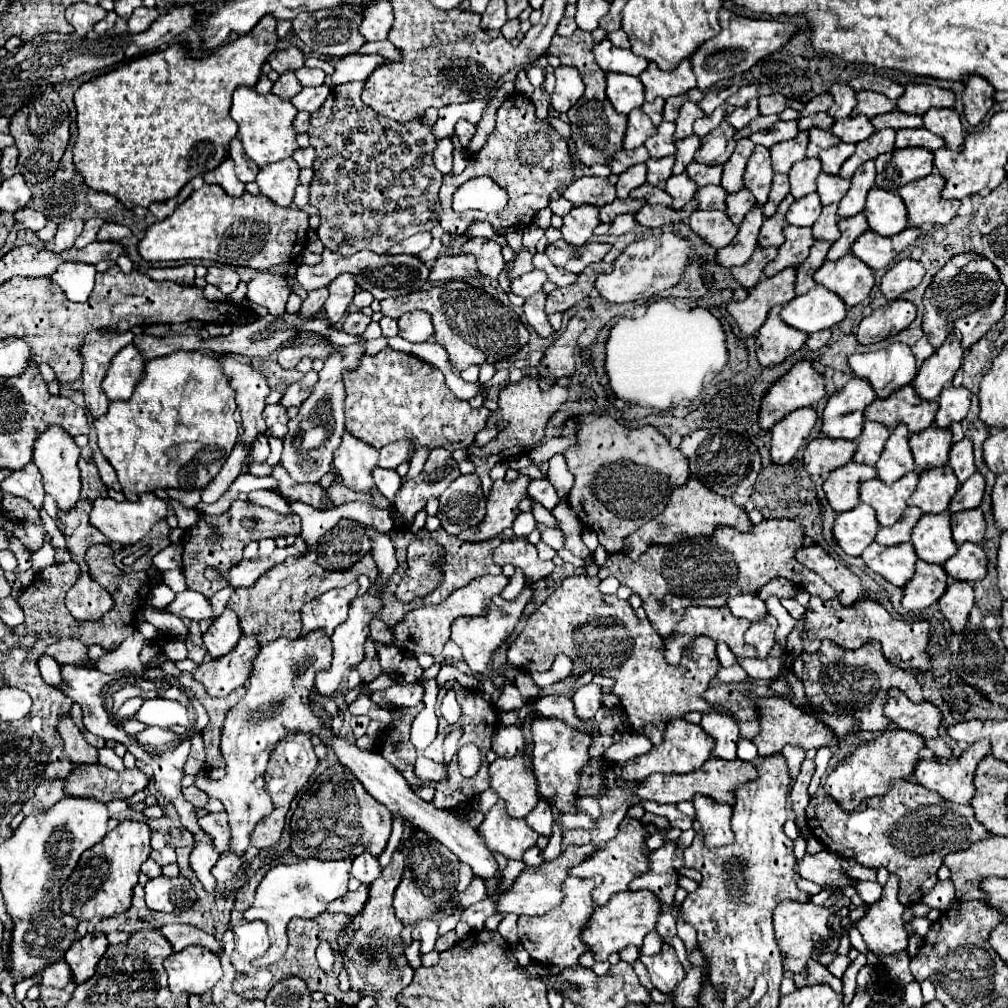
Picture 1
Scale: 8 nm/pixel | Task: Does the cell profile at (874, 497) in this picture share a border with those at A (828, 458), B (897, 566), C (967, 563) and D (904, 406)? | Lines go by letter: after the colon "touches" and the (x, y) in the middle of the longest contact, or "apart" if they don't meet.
A: apart
B: apart
C: apart
D: apart

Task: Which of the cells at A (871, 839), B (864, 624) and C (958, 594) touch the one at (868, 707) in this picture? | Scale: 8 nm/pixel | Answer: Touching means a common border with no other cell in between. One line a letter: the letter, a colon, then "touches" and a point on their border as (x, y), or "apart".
A: apart
B: touches (859, 647)
C: apart

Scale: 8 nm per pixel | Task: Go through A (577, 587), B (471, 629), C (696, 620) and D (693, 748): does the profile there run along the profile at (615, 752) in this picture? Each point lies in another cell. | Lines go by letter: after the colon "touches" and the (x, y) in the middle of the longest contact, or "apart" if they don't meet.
A: touches (646, 737)
B: apart
C: apart
D: touches (635, 758)

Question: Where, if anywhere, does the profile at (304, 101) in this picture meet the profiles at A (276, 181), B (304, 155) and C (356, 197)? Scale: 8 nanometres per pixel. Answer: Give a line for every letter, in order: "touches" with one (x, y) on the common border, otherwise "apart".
A: apart
B: apart
C: touches (322, 103)

